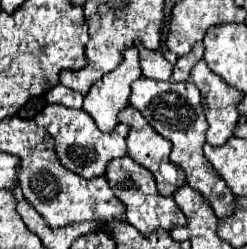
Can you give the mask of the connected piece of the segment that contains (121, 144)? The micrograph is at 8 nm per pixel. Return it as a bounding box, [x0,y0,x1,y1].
[35,105,129,179]

